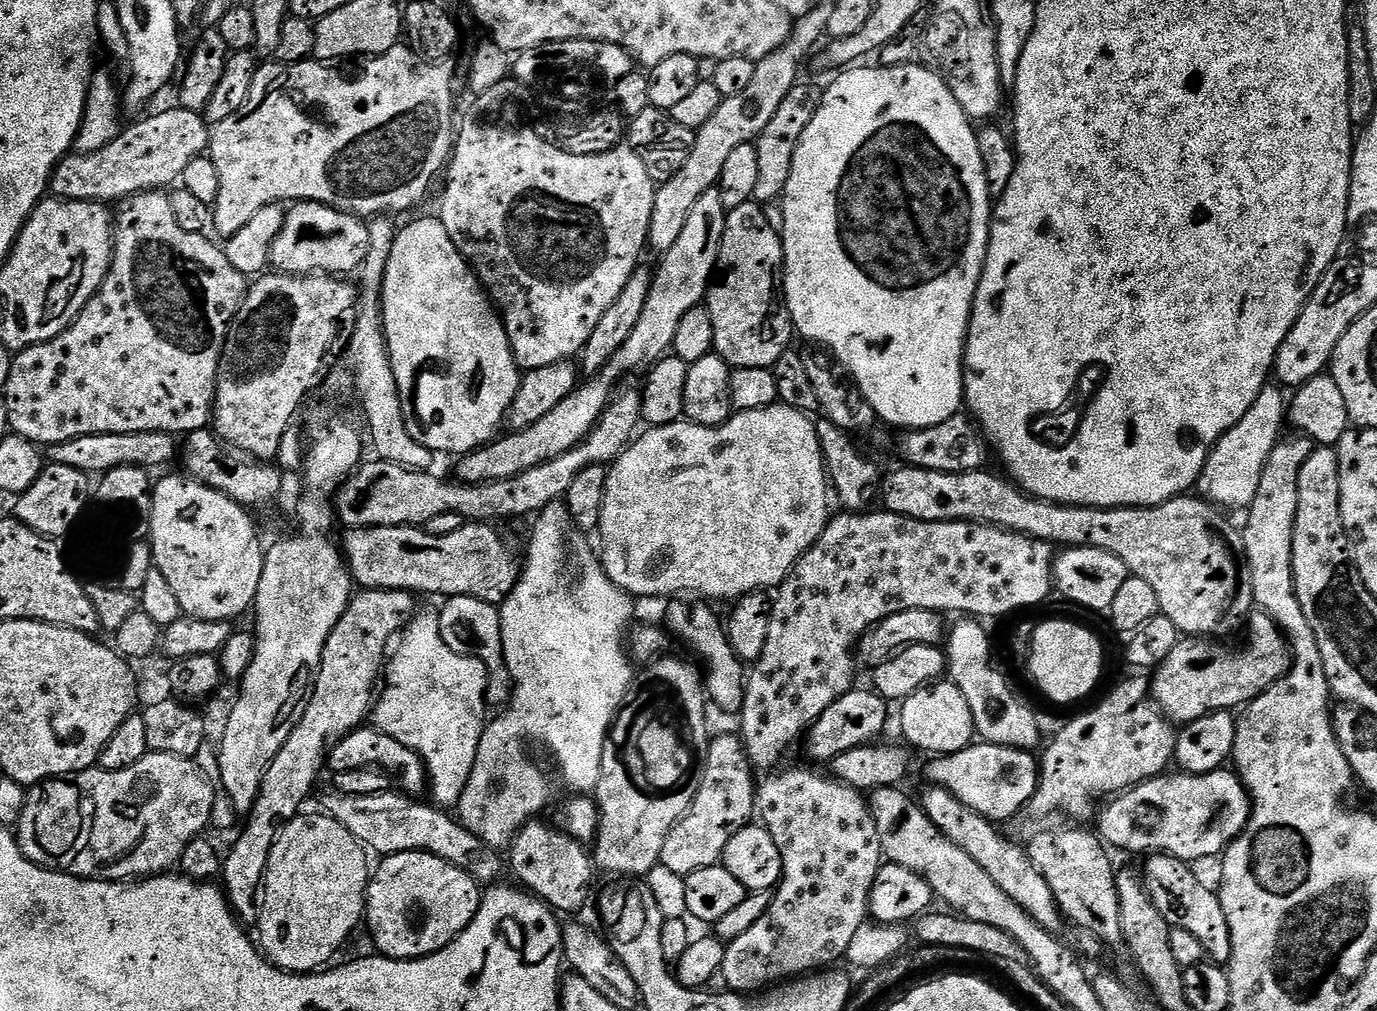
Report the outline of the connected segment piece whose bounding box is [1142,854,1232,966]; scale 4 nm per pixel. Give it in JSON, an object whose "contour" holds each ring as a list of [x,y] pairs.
{"contour":[[[1152,854],[1144,861],[1146,861],[1145,864],[1142,864],[1144,880],[1148,884],[1149,894],[1162,917],[1172,928],[1181,928],[1194,934],[1194,938],[1198,938],[1198,942],[1202,942],[1205,953],[1217,965],[1227,965],[1232,958],[1232,942],[1230,926],[1226,920],[1226,910],[1222,910],[1219,895],[1213,889],[1211,892],[1192,873],[1194,868],[1191,863],[1185,863],[1176,856]]]}

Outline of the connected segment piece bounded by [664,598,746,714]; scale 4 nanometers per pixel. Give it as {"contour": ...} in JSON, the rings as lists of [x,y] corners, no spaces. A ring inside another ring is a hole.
{"contour":[[[676,598],[665,610],[664,616],[668,619],[666,628],[673,637],[685,640],[694,651],[700,655],[699,663],[703,668],[702,679],[706,689],[706,696],[713,705],[716,704],[724,712],[739,713],[744,706],[744,686],[746,683],[746,664],[745,661],[734,654],[730,646],[728,629],[722,616],[715,612],[713,605],[708,602],[696,602],[700,604],[687,604],[687,599]],[[708,671],[708,673],[706,672]],[[716,703],[716,704],[715,704]]]}

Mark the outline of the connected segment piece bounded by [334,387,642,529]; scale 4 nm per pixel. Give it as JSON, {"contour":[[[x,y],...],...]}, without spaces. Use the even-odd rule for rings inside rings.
{"contour":[[[624,388],[613,395],[608,411],[592,428],[590,435],[574,450],[558,454],[558,458],[542,462],[532,470],[514,474],[514,478],[483,480],[480,484],[466,484],[455,479],[443,480],[432,472],[407,468],[379,458],[361,463],[360,467],[337,487],[334,493],[334,516],[349,528],[377,528],[378,526],[427,526],[438,514],[462,514],[465,522],[500,522],[511,516],[535,517],[546,506],[567,497],[574,478],[595,464],[611,465],[632,443],[642,424],[641,389]]]}

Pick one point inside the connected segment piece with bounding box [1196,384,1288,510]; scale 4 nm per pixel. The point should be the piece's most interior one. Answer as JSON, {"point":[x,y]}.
{"point":[1233,470]}

